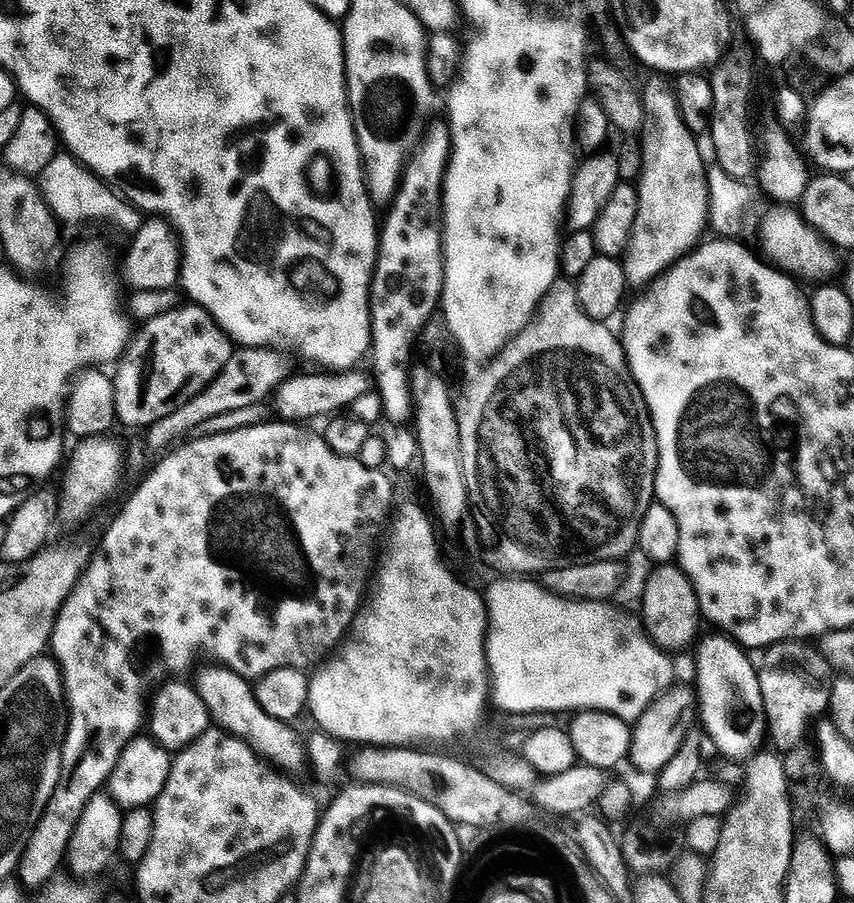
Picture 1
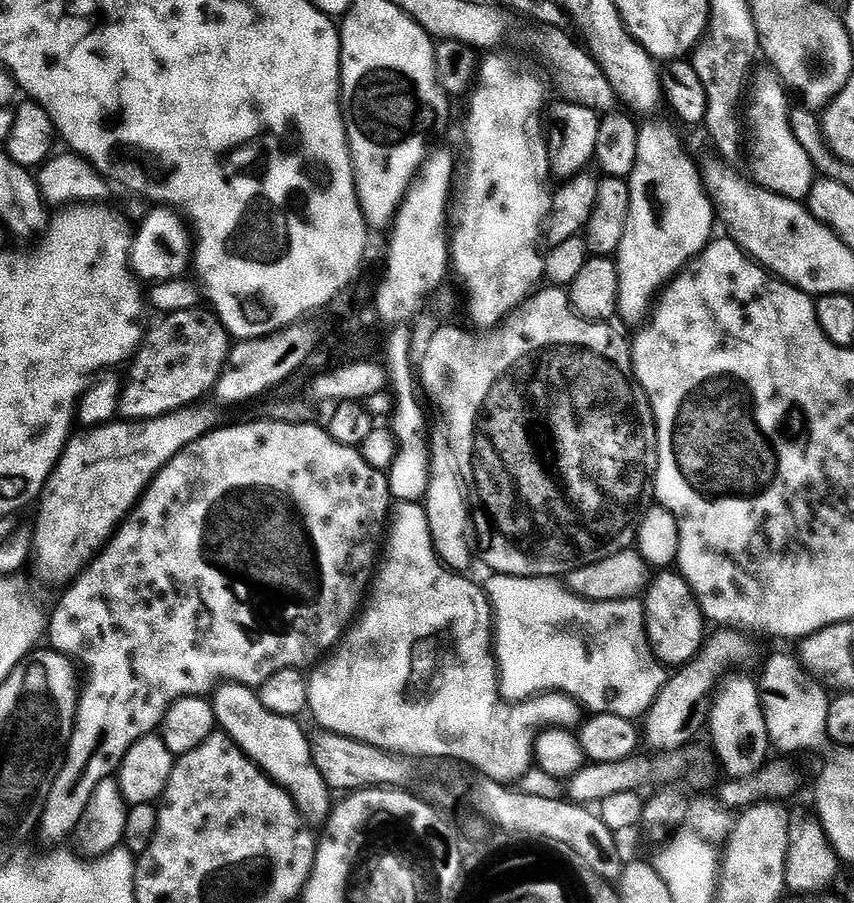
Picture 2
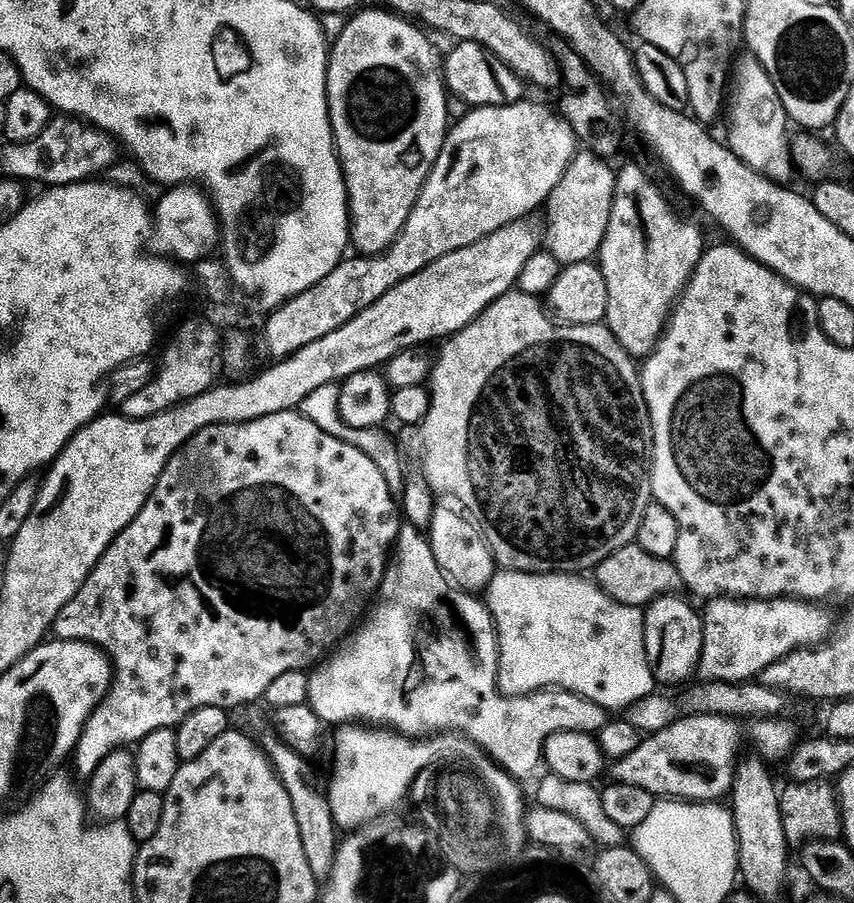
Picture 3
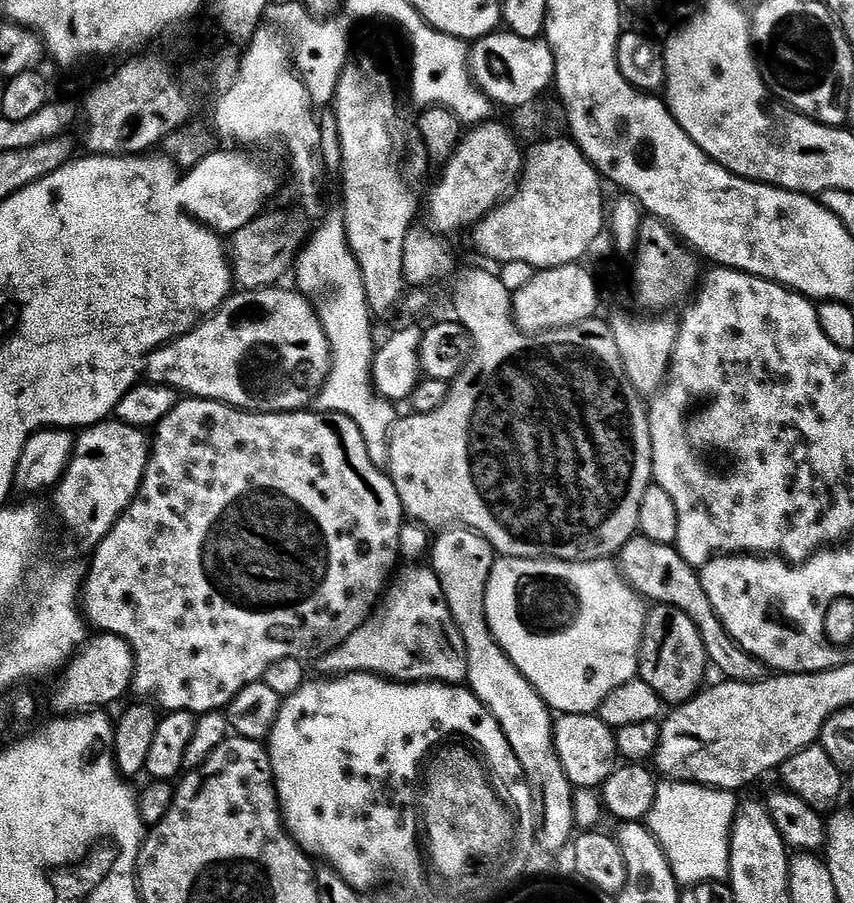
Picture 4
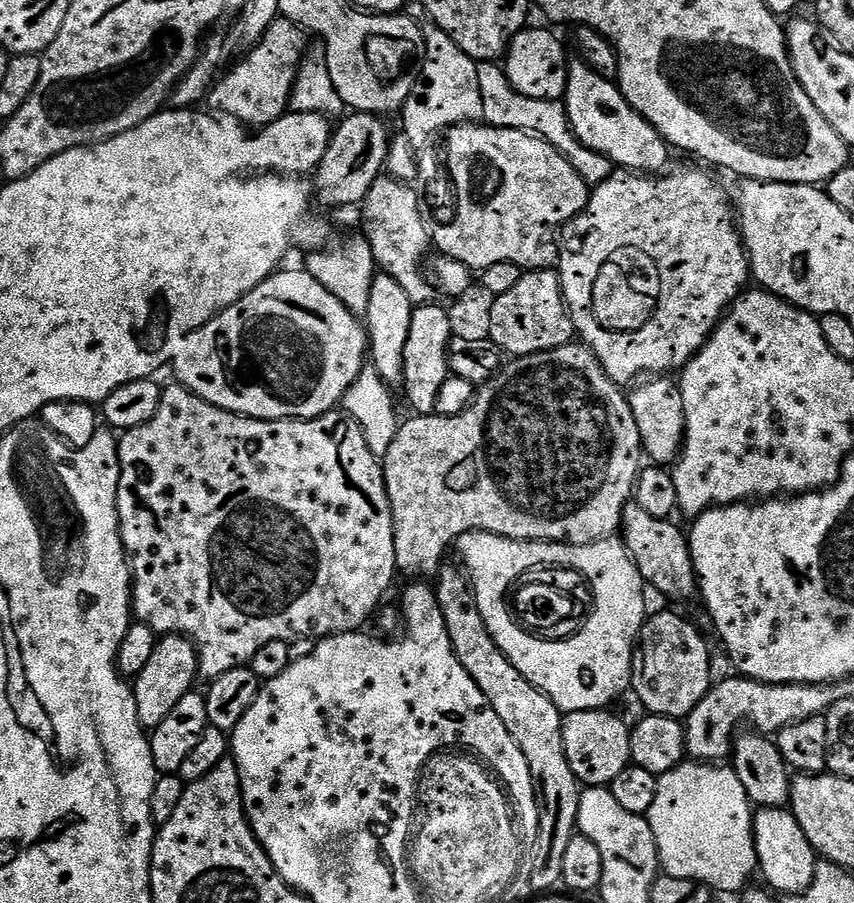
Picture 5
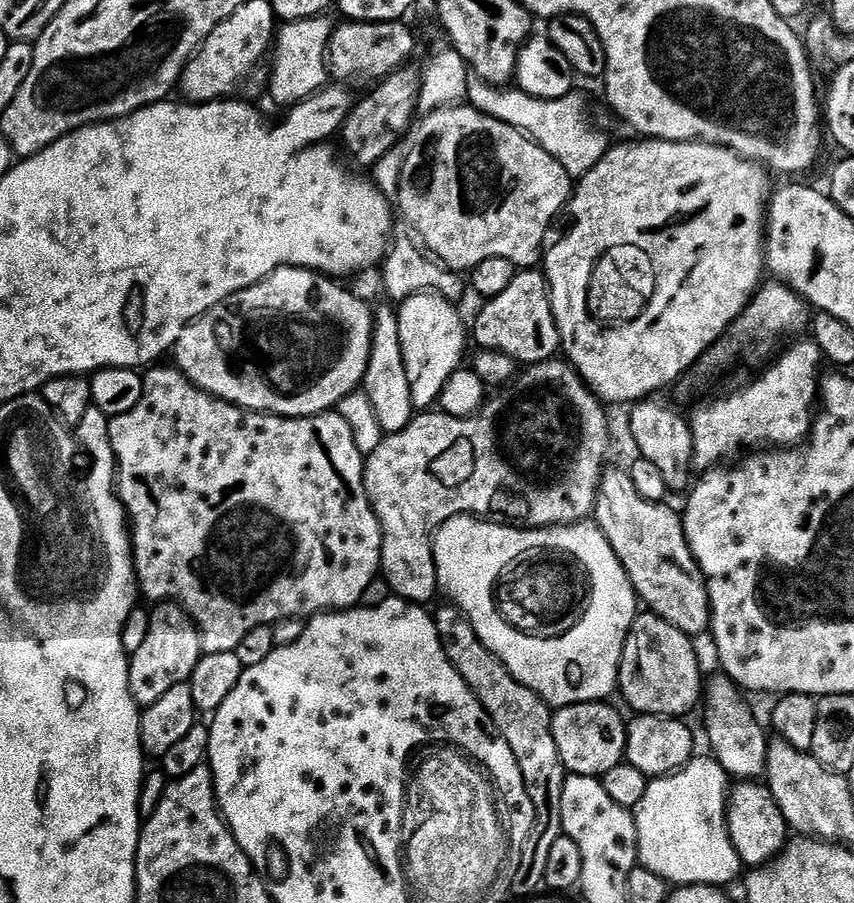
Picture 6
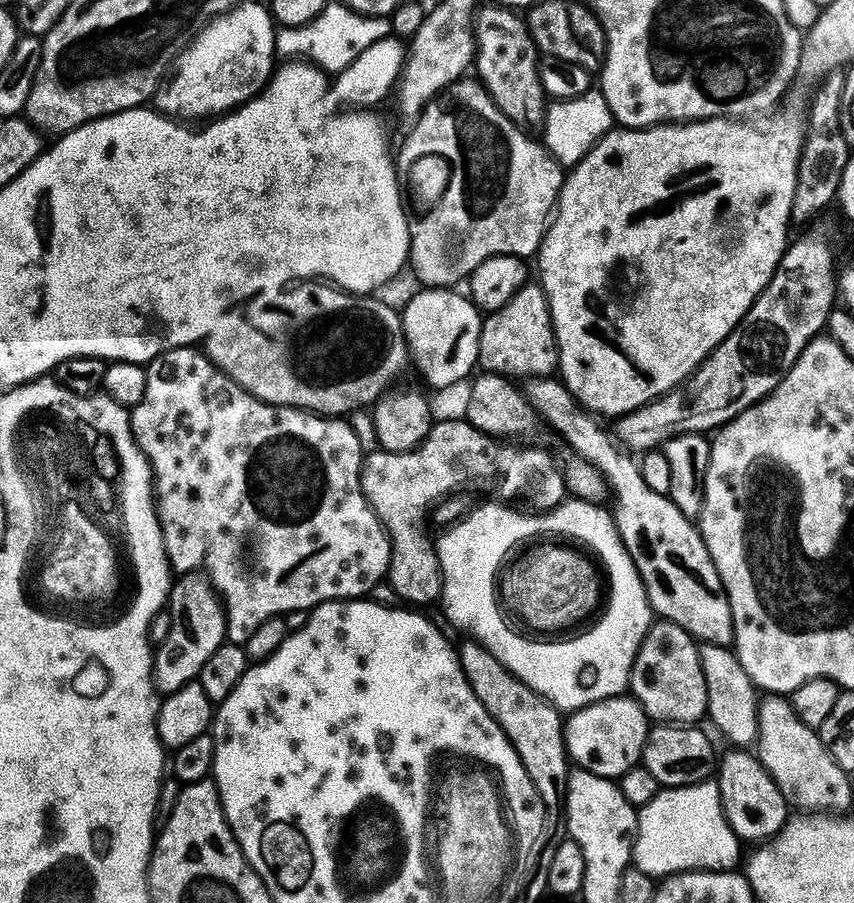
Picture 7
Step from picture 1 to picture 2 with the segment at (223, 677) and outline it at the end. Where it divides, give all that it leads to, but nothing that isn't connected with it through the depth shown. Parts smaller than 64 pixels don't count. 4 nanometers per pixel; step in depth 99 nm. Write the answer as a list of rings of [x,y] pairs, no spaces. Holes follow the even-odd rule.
[[[221,684],[210,703],[216,715],[216,723],[224,735],[229,736],[275,784],[288,793],[305,824],[327,825],[334,807],[334,792],[315,765],[313,745],[307,734],[300,729],[300,720],[266,710],[259,695],[246,684]]]

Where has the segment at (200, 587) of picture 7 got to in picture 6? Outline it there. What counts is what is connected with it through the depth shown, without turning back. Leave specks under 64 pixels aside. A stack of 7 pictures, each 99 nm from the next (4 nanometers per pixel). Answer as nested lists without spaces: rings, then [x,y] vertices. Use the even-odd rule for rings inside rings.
[[[160,616],[152,624],[152,633],[140,652],[144,664],[131,665],[130,684],[132,697],[145,709],[155,704],[170,690],[179,684],[187,685],[195,674],[200,659],[205,655],[206,644],[202,633],[191,619],[179,620],[176,616]]]

